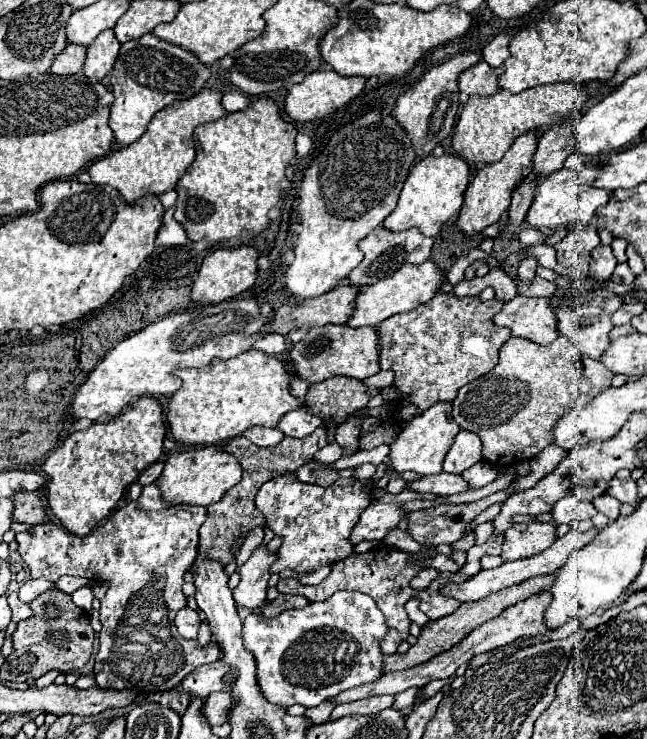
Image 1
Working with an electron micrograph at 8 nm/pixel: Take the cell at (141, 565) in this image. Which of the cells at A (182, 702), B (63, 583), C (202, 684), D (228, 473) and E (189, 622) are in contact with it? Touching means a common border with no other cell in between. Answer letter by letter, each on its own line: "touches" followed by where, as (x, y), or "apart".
A: touches (170, 689)
B: touches (77, 576)
C: touches (197, 667)
D: touches (176, 504)
E: touches (183, 637)

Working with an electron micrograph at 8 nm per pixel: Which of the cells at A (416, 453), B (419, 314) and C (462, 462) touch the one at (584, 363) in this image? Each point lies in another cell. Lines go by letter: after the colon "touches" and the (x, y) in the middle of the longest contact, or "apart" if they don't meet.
A: touches (454, 417)
B: touches (484, 373)
C: touches (478, 436)

